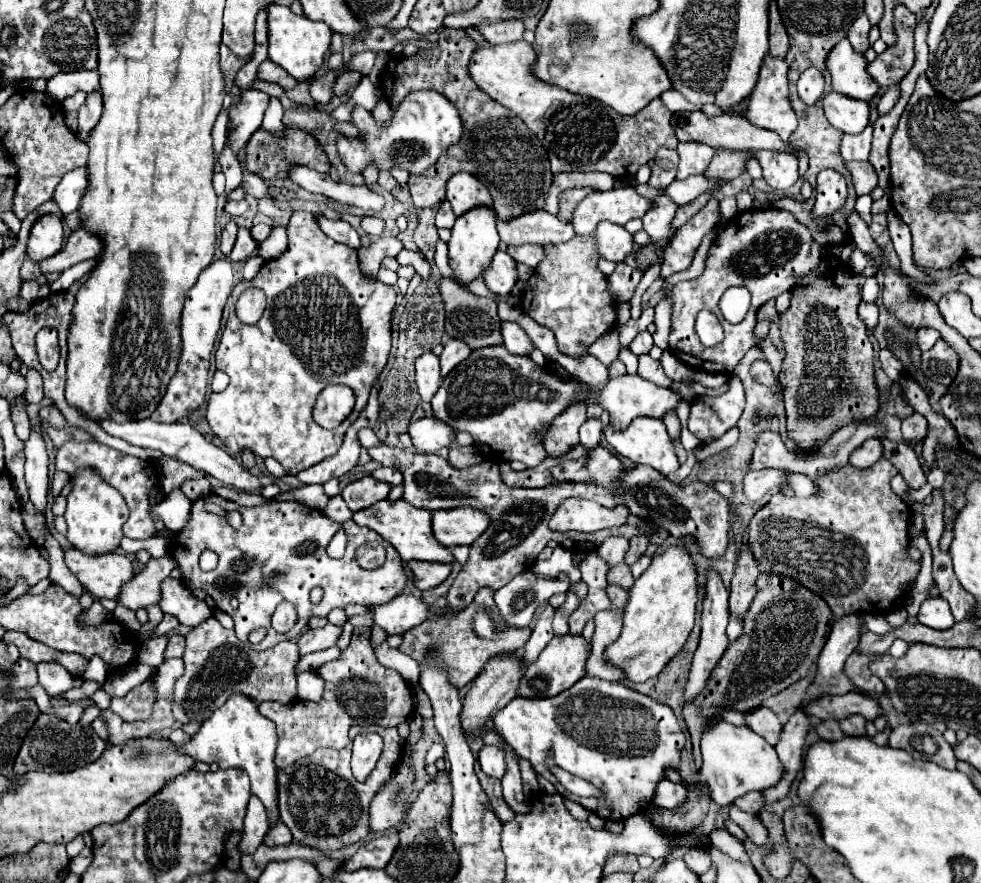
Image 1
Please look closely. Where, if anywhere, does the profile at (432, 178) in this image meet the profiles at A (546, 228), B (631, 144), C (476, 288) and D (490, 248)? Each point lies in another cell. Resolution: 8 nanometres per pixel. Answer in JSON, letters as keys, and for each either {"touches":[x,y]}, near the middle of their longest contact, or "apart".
{"A":{"touches":[520,214]},"B":{"touches":[509,110]},"C":"apart","D":{"touches":[495,212]}}

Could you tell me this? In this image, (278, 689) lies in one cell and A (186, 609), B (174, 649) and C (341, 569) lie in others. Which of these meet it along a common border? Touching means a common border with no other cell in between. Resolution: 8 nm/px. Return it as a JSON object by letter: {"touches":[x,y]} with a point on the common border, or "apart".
{"A":{"touches":[203,621]},"B":{"touches":[184,647]},"C":{"touches":[254,648]}}

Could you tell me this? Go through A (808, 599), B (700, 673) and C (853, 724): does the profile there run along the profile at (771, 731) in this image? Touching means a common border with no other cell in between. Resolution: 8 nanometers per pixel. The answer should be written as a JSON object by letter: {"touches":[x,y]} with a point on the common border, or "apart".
{"A":{"touches":[752,708]},"B":"apart","C":"apart"}

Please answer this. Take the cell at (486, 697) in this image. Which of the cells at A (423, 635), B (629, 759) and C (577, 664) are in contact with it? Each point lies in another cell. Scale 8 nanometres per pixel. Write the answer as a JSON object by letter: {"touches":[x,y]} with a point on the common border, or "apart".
{"A":{"touches":[489,660]},"B":{"touches":[500,708]},"C":{"touches":[519,682]}}

